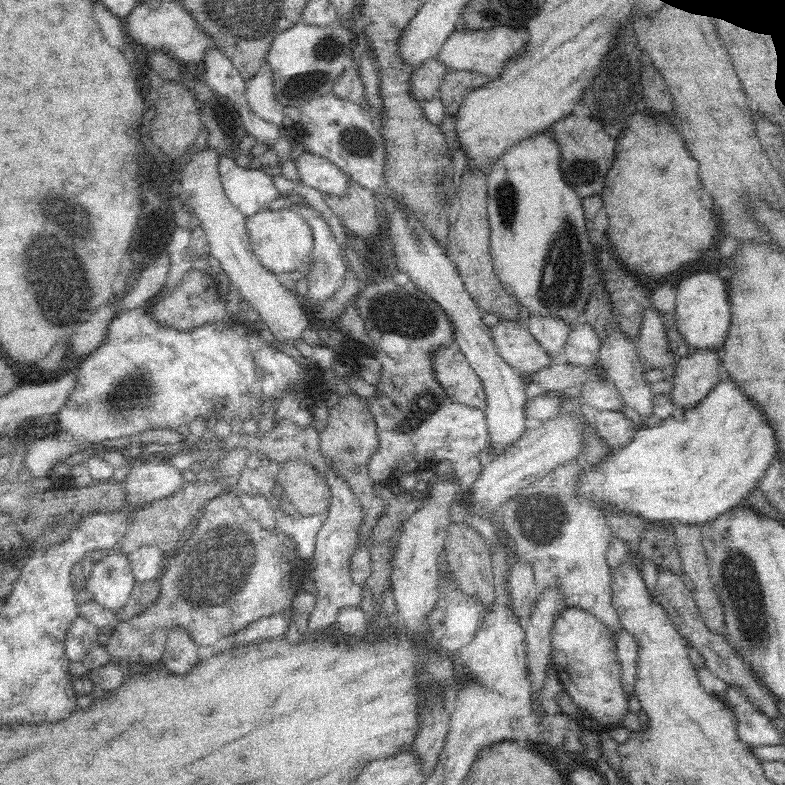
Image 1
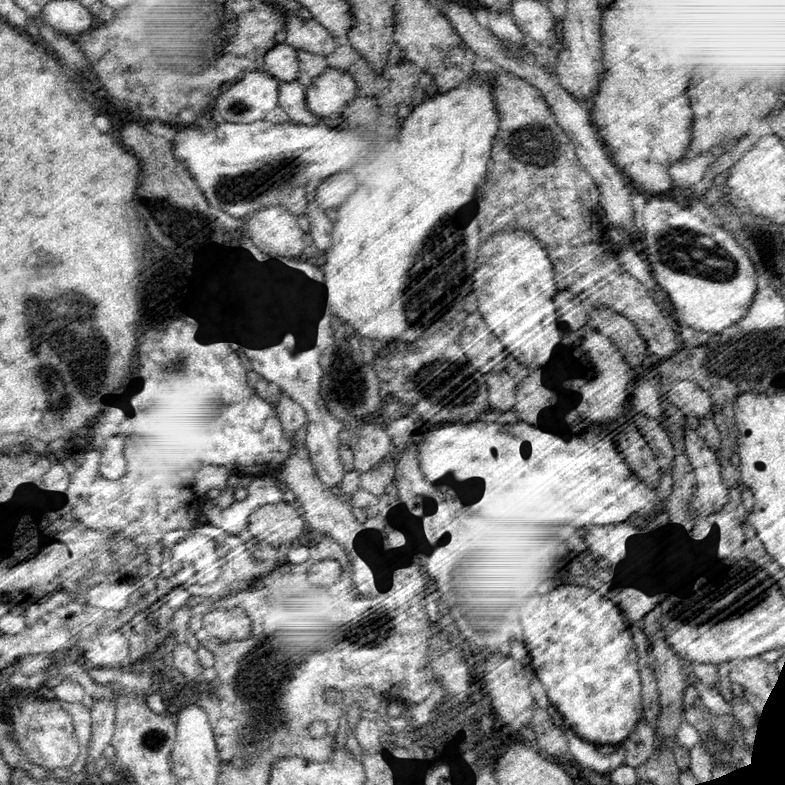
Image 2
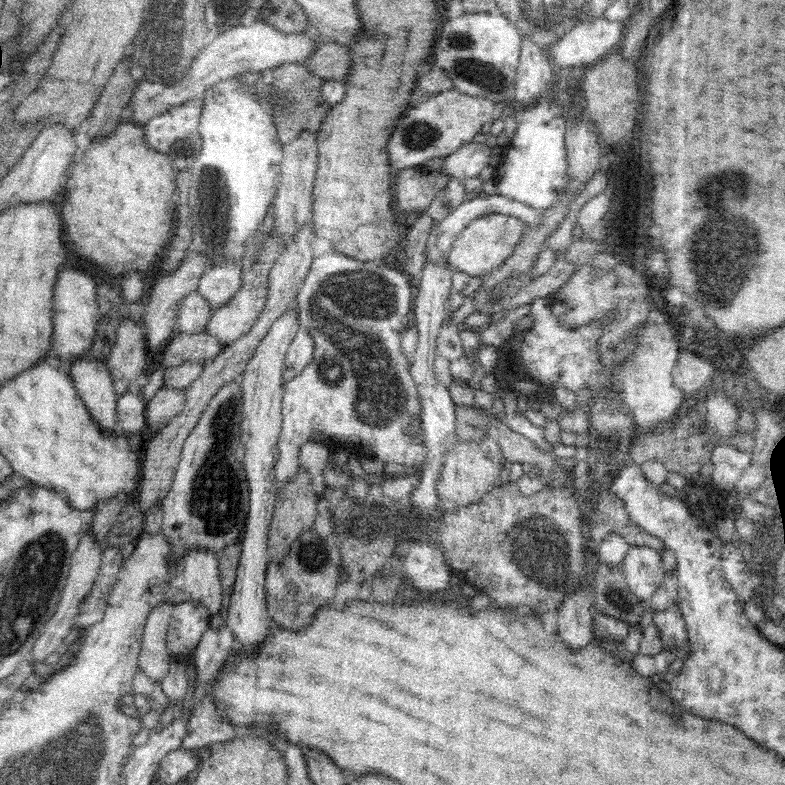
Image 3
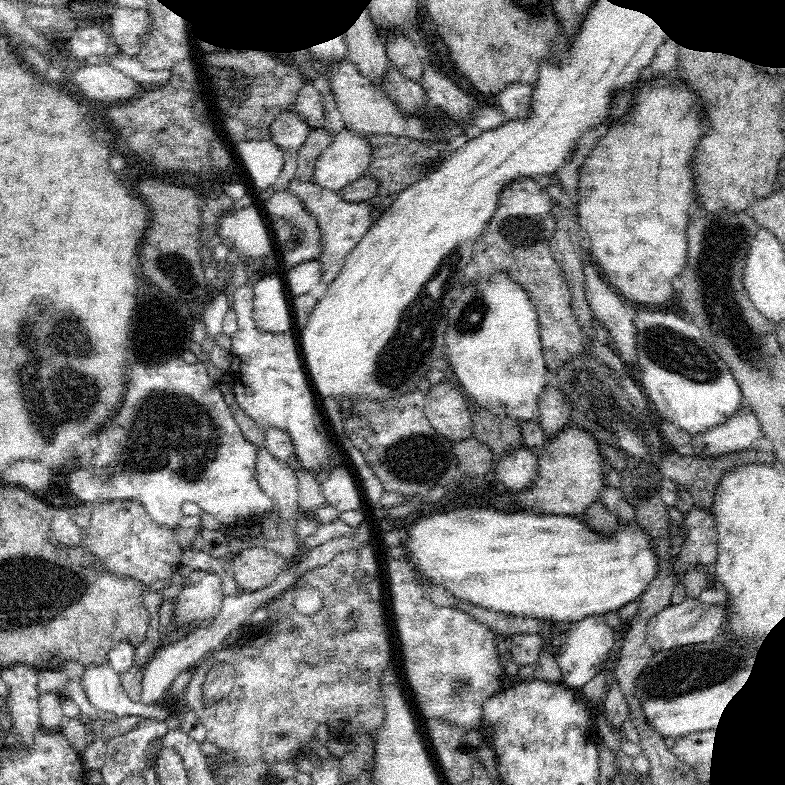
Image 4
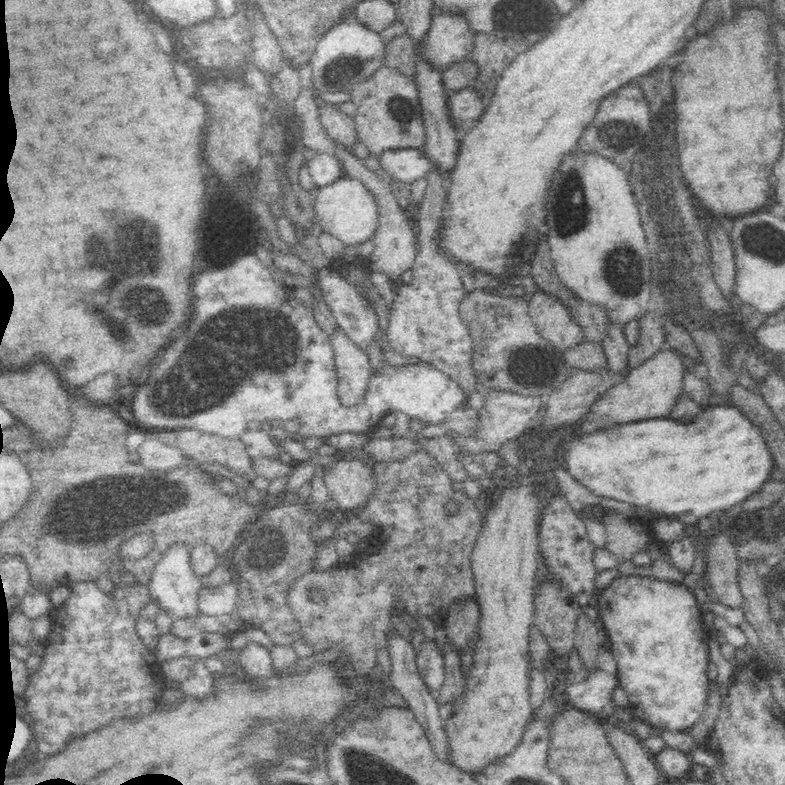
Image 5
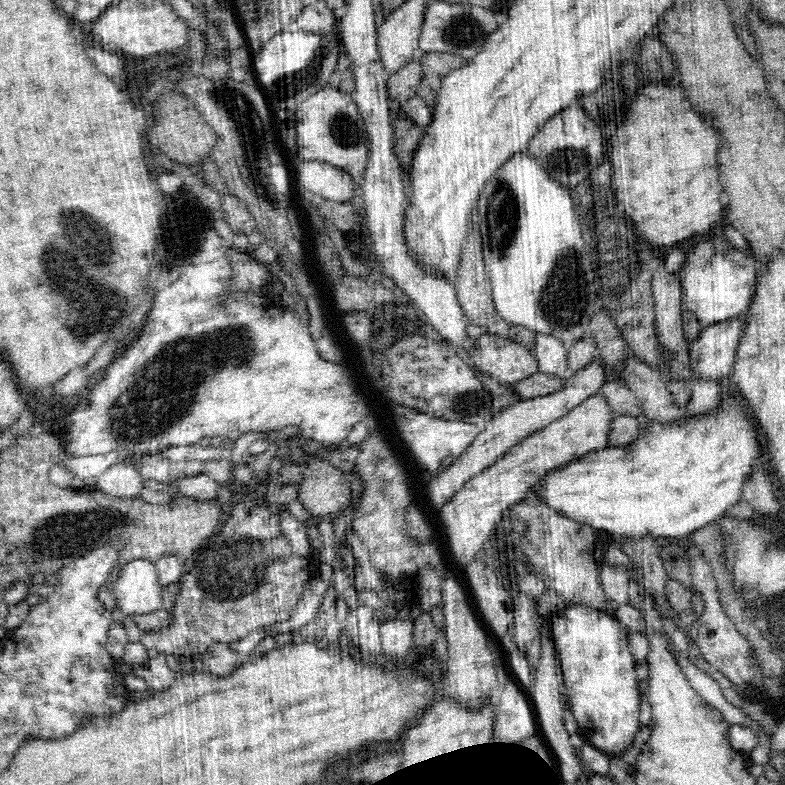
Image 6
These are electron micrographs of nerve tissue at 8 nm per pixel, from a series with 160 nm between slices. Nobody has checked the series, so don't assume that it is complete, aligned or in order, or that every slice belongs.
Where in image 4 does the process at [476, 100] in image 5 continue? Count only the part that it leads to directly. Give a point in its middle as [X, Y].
[346, 224]

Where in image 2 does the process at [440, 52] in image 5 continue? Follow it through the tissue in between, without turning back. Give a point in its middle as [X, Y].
[334, 89]

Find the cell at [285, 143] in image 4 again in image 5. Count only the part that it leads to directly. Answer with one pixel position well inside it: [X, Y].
[379, 13]

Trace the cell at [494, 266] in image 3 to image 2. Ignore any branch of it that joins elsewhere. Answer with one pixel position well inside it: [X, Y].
[276, 232]

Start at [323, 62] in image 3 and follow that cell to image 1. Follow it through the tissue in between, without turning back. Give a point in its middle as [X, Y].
[425, 83]

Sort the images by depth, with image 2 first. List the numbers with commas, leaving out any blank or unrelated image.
2, 4, 5, 6, 1, 3

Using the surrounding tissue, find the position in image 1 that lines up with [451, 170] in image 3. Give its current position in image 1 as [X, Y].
[325, 171]

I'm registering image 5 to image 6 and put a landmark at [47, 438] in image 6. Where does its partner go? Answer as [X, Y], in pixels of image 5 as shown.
[94, 407]

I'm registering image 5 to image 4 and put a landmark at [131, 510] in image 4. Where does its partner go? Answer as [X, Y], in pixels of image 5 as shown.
[210, 435]

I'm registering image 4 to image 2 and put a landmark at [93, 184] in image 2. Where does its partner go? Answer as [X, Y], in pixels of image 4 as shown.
[99, 243]

